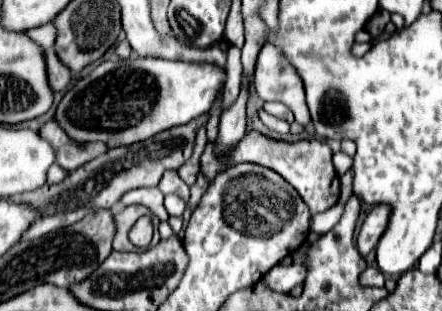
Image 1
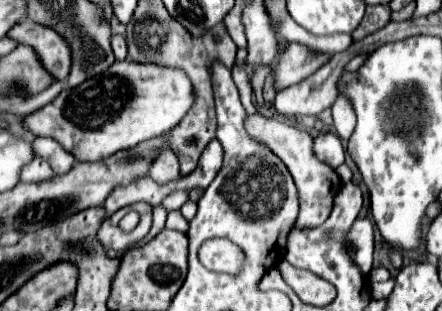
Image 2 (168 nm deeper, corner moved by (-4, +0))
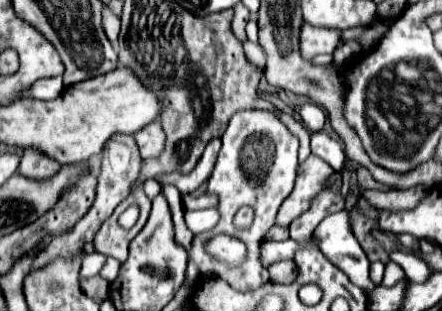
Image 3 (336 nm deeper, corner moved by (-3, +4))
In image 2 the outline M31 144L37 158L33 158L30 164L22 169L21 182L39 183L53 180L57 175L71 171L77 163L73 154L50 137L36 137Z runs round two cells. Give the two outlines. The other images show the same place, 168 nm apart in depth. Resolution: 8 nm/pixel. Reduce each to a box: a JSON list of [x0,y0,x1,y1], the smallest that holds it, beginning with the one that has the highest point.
[[31,137,77,175],[21,157,56,182]]

